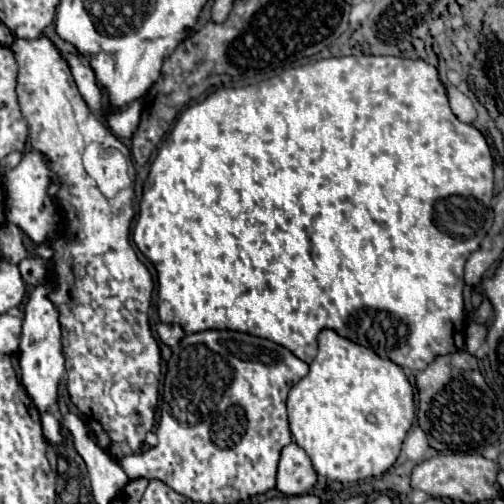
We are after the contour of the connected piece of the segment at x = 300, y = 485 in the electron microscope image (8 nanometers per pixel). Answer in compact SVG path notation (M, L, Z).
M290 443L282 449L276 489L284 495L304 495L316 485L316 471L302 447Z

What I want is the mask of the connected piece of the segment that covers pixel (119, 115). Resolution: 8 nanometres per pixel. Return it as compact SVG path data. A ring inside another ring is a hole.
M142 100L134 101L130 103L130 107L108 113L108 123L118 137L132 137L139 125L142 111Z

